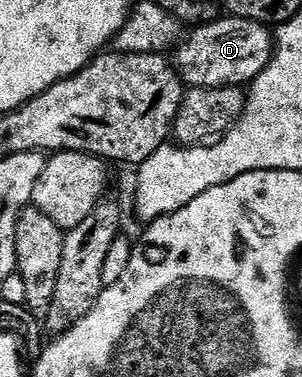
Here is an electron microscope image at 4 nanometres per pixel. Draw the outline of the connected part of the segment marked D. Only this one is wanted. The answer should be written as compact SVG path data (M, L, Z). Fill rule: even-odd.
M221 16L215 22L208 22L205 26L197 26L187 31L186 37L175 47L174 65L189 87L244 88L267 68L273 53L274 34L265 23Z

